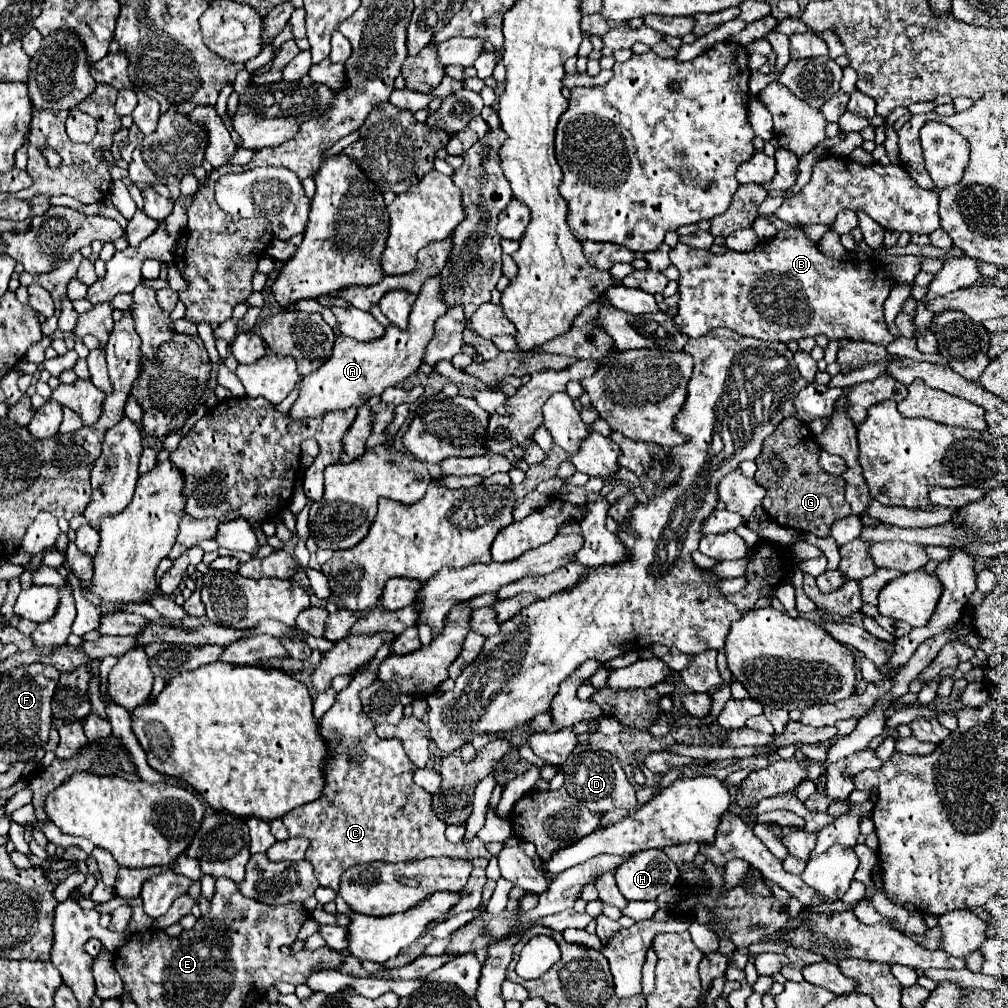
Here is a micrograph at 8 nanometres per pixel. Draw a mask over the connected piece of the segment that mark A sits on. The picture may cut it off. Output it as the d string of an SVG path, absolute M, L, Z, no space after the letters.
M432 276L422 284L422 290L412 304L412 312L408 318L408 328L400 330L394 324L386 326L386 334L380 340L358 342L346 336L338 336L334 342L334 352L316 372L302 378L300 396L294 402L290 416L294 420L320 416L328 410L346 410L360 408L372 396L380 396L384 388L396 386L404 382L410 374L414 374L424 362L424 348L434 336L434 322L448 312L448 304L442 294L442 278Z

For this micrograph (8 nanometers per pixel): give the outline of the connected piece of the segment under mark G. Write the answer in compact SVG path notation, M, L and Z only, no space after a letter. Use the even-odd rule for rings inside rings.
M794 418L782 420L782 424L778 424L778 428L764 440L762 456L756 460L758 472L754 480L766 488L762 508L772 522L798 532L810 532L818 538L828 538L832 524L850 516L850 510L844 500L844 480L824 472L818 464L818 456L820 450L808 424ZM772 458L778 458L784 468L776 470L772 466Z

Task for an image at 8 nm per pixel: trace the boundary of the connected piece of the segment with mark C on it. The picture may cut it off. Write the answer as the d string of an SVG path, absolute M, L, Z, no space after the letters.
M386 642L378 648L374 658L364 664L352 682L336 694L334 706L322 716L320 720L320 736L326 738L326 752L328 758L324 762L324 790L322 796L314 802L308 802L300 808L294 808L294 812L288 812L282 822L286 824L290 836L304 836L310 846L306 850L306 858L314 866L314 876L318 878L320 886L332 888L338 892L340 876L356 864L368 864L368 862L406 862L406 860L422 860L422 858L434 858L434 856L450 856L450 858L462 858L472 860L478 856L492 858L484 846L484 842L476 836L472 842L458 842L452 844L444 836L442 820L436 820L434 812L430 812L430 800L432 796L414 784L414 764L404 754L402 742L398 738L382 740L374 732L374 722L366 716L360 702L360 690L368 688L372 682L378 680L378 666L390 656L392 642Z

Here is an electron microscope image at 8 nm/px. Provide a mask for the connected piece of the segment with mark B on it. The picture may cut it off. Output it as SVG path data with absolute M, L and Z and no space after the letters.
M802 228L778 232L772 240L762 240L750 252L728 250L726 254L712 254L710 250L696 250L686 244L676 244L670 250L670 262L678 268L678 314L674 316L676 328L690 336L700 338L712 328L726 326L742 336L752 336L758 340L790 342L806 336L824 334L828 340L852 338L864 340L880 346L888 346L894 338L884 322L882 302L894 288L894 280L886 270L874 260L834 260L824 256L814 242L806 238Z

